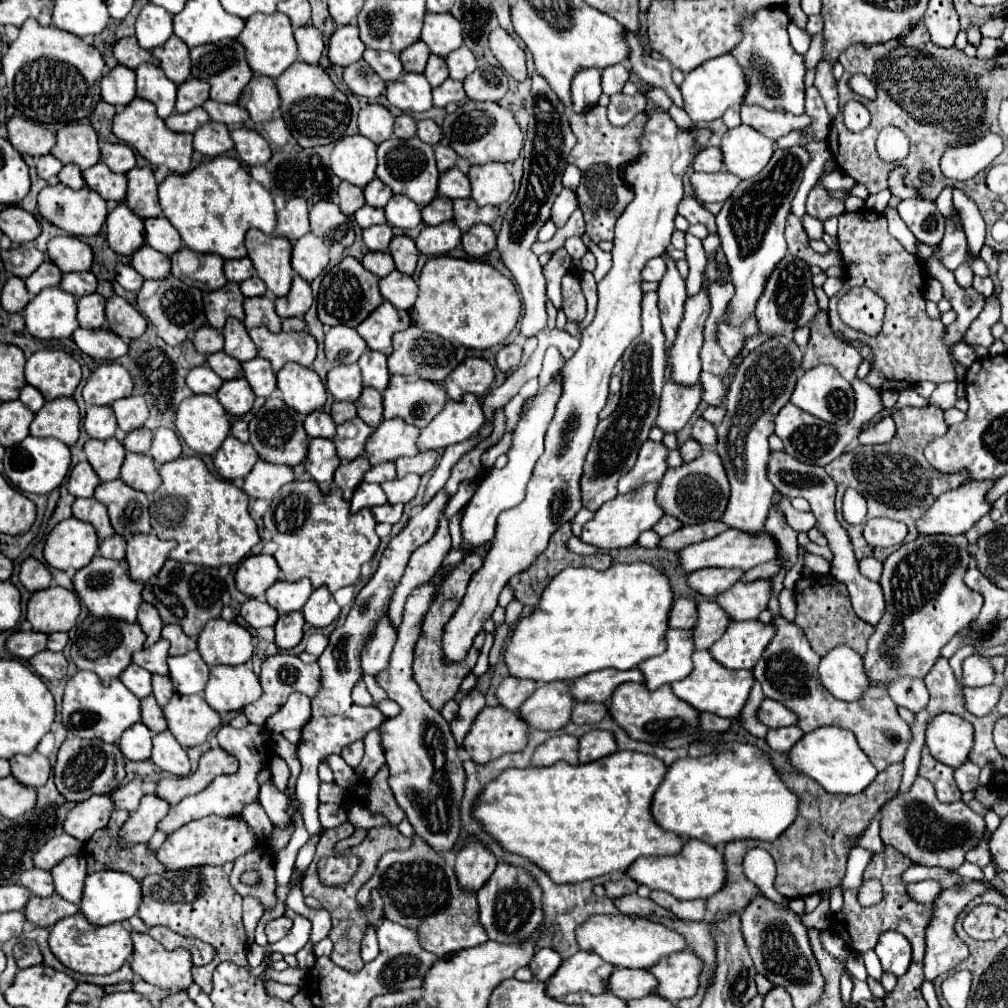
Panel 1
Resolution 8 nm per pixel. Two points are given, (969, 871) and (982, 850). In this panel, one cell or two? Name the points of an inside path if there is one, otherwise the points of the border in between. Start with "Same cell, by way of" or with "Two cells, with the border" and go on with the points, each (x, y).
Two cells, with the border (965, 861), (971, 862), (972, 864), (978, 866), (978, 868), (983, 869)

